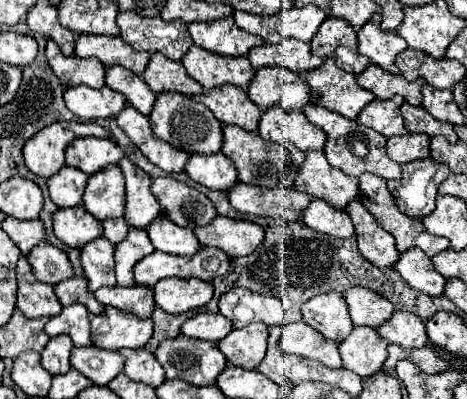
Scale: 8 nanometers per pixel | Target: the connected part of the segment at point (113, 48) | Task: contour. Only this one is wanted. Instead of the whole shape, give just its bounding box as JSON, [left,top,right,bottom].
[74,33,150,75]

